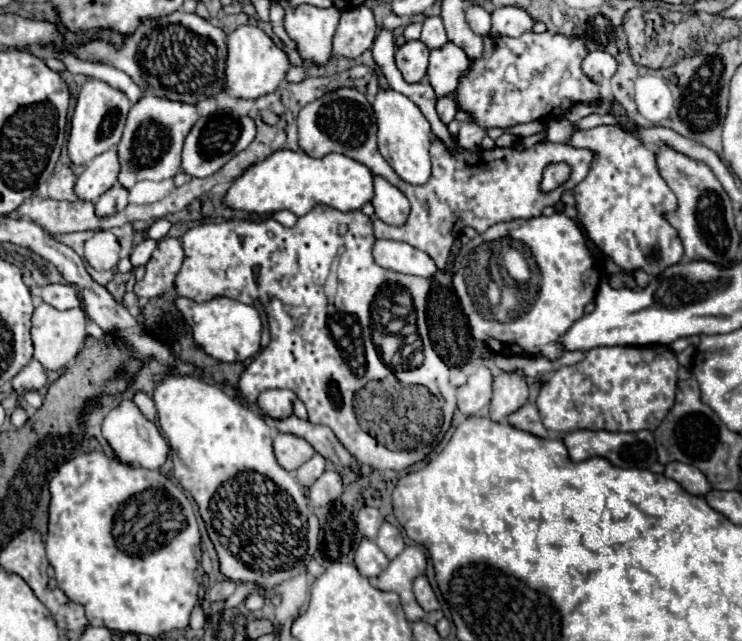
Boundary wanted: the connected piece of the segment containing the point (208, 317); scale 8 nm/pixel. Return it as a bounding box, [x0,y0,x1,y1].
[174,296,262,362]

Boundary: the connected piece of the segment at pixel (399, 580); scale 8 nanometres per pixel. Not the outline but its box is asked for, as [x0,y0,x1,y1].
[376,546,426,622]

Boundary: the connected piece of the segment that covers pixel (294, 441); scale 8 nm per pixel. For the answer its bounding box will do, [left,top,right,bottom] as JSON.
[274,434,316,472]

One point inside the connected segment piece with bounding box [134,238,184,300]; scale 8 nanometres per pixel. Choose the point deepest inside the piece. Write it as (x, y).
(166, 260)

